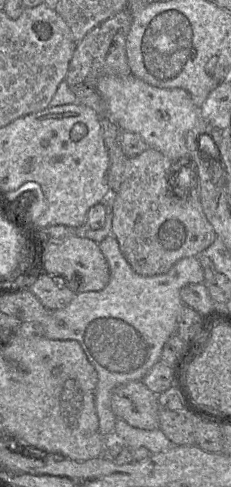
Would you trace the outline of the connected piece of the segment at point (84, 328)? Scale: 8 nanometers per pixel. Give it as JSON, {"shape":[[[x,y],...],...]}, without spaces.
{"shape":[[[107,236],[99,247],[110,268],[110,281],[99,291],[81,292],[69,305],[51,311],[46,320],[39,325],[28,325],[49,339],[76,340],[82,346],[88,360],[98,373],[95,390],[95,406],[99,419],[99,430],[103,436],[114,432],[117,417],[111,408],[113,389],[127,381],[142,380],[148,371],[161,358],[162,348],[171,335],[176,334],[179,314],[184,306],[180,297],[181,289],[193,283],[204,283],[204,272],[196,257],[185,257],[177,261],[171,269],[160,275],[142,276],[137,274],[122,254],[116,237]]]}

